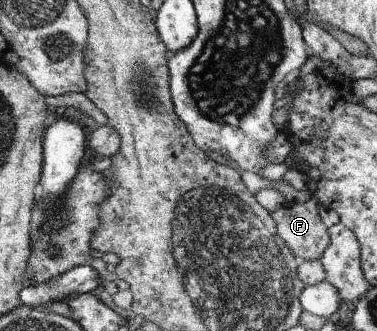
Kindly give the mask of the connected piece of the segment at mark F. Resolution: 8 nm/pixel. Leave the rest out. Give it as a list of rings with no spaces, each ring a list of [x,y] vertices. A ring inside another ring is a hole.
[[[312,197],[305,203],[284,203],[271,214],[279,237],[299,262],[320,260],[330,245],[329,229],[318,215],[320,205]]]

